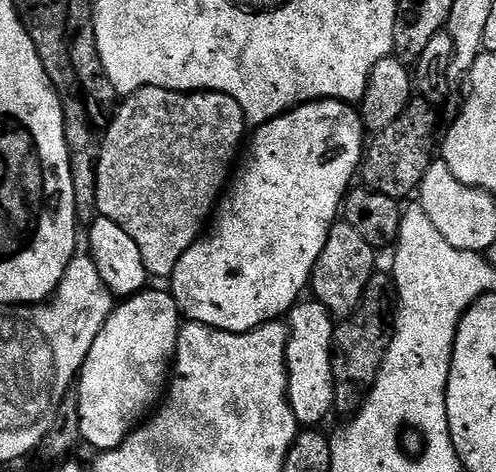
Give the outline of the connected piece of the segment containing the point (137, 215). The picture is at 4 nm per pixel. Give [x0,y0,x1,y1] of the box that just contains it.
[96,88,246,278]

